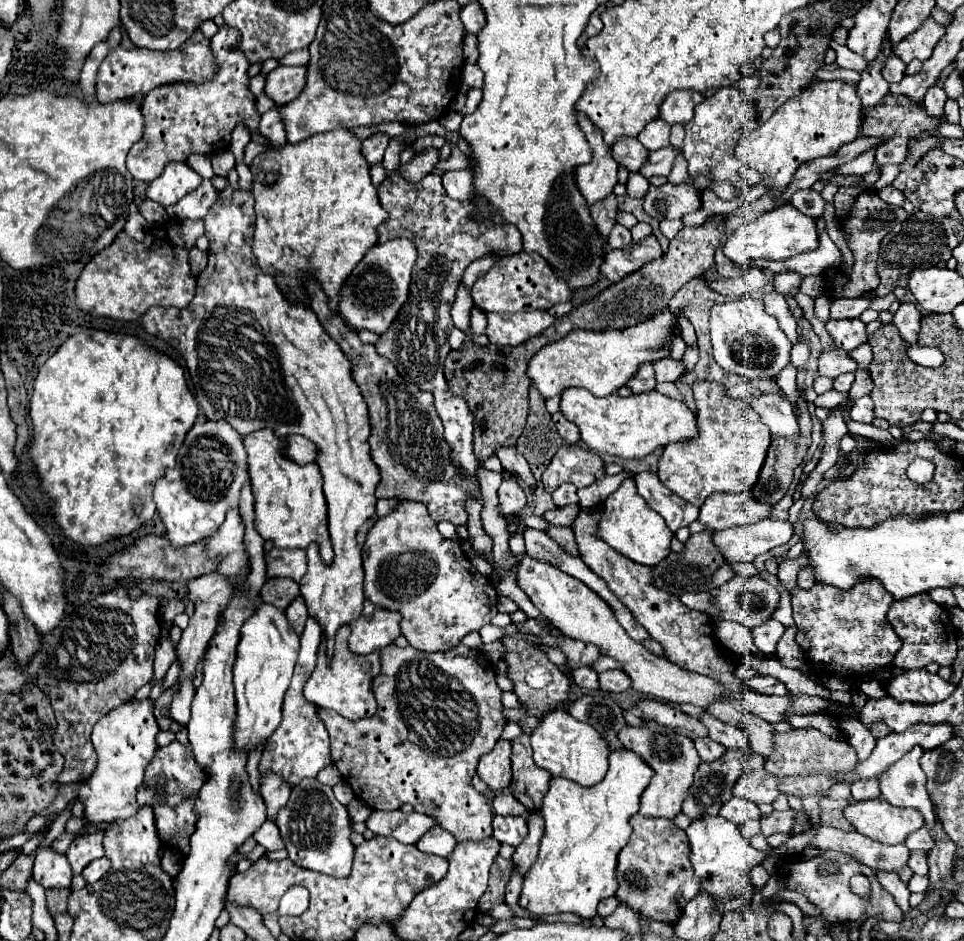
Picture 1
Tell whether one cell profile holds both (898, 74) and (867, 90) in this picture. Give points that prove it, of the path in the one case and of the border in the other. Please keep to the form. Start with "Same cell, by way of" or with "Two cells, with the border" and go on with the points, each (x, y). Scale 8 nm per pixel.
Two cells, with the border (889, 83), (882, 76), (881, 71), (886, 56), (889, 56), (891, 53), (893, 53)

